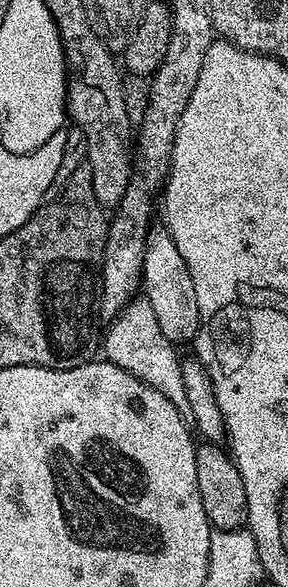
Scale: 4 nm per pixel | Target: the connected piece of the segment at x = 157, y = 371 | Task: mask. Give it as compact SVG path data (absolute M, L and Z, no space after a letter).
M137 296L111 319L108 331L102 334L103 357L130 372L130 376L138 376L150 388L162 392L170 404L181 408L187 407L186 386L182 384L182 368L180 367L181 355L176 355L177 347L162 334L161 327L157 323L157 317L150 308L150 302L144 296Z

